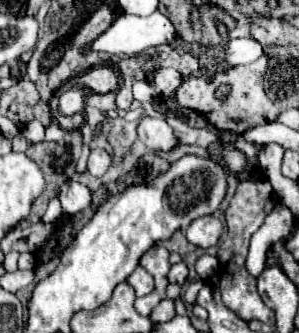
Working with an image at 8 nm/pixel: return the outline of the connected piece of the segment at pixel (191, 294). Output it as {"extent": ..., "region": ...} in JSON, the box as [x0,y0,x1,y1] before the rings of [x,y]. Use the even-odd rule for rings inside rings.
{"extent":[183,281,204,305],"region":[[[204,281],[191,282],[183,297],[184,303],[187,302],[190,305],[195,304],[199,291],[204,286]]]}

